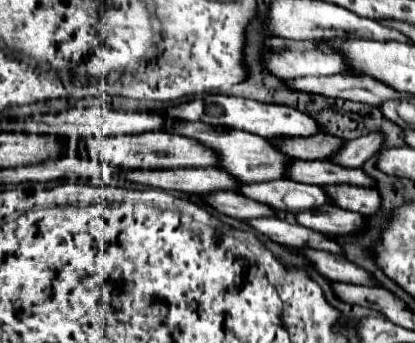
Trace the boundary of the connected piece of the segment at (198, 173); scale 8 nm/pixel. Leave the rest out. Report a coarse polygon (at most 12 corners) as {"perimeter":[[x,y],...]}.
{"perimeter":[[217,167],[135,169],[121,175],[165,191],[203,195],[241,185]]}

